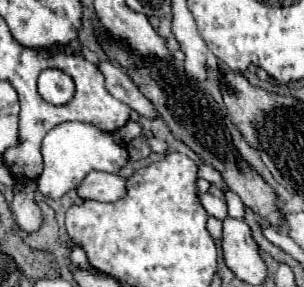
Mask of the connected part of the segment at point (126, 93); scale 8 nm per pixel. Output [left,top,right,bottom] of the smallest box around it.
[98,60,156,118]

